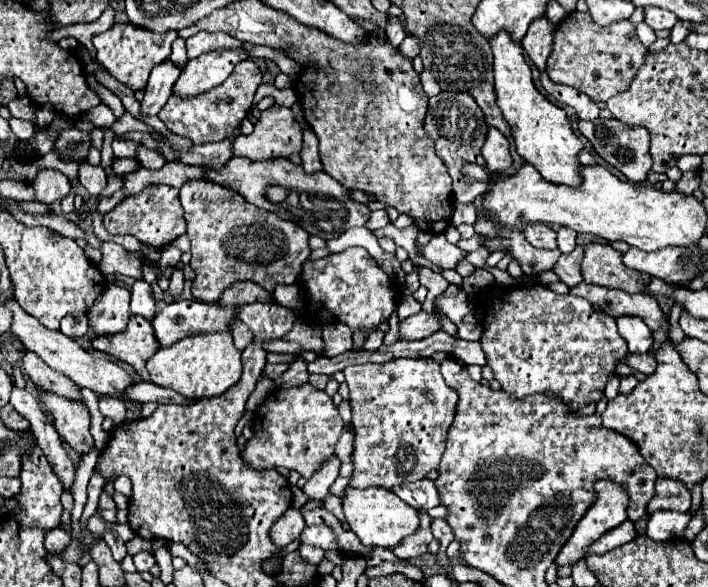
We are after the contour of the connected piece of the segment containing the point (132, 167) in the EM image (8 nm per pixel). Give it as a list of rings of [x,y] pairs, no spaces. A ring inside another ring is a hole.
[[[115,158],[113,160],[112,170],[119,175],[132,173],[140,169],[140,163],[135,158]]]

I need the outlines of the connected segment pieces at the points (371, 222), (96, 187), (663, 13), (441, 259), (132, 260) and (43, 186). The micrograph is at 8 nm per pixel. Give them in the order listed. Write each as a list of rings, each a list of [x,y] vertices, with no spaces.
[[[378,209],[378,211],[372,211],[372,213],[370,213],[370,219],[366,221],[366,227],[368,227],[370,231],[376,231],[376,229],[386,227],[388,223],[390,223],[388,213],[386,213],[384,209]]]
[[[82,163],[78,167],[78,179],[80,179],[80,185],[92,197],[98,197],[98,193],[106,187],[106,175],[104,175],[104,169],[100,165],[98,167],[92,167],[88,163]]]
[[[646,7],[646,19],[644,23],[648,23],[654,31],[660,29],[672,29],[674,23],[678,21],[678,17],[674,17],[674,13],[666,11],[666,9],[654,9],[654,7]]]
[[[440,233],[440,235],[434,235],[430,239],[430,243],[426,247],[422,247],[422,253],[428,261],[436,263],[438,267],[442,269],[456,269],[458,263],[468,255],[466,251],[462,251],[460,247],[452,245],[446,241],[446,237]]]
[[[104,242],[101,253],[100,271],[104,275],[124,275],[124,277],[134,277],[134,279],[142,277],[140,259],[134,253],[126,251],[122,245]]]
[[[54,169],[40,171],[38,177],[32,181],[32,187],[36,189],[36,199],[42,203],[52,203],[52,201],[64,199],[70,193],[68,177]]]

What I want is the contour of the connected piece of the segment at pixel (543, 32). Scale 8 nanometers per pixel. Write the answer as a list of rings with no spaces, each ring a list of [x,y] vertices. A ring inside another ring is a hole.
[[[544,15],[544,17],[538,17],[526,37],[520,41],[522,43],[522,49],[528,53],[530,61],[540,69],[544,71],[546,69],[546,59],[552,51],[552,43],[554,43],[554,25],[550,23],[550,19]]]

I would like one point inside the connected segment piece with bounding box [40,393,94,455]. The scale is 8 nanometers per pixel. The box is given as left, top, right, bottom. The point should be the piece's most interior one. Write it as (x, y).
(72, 421)

